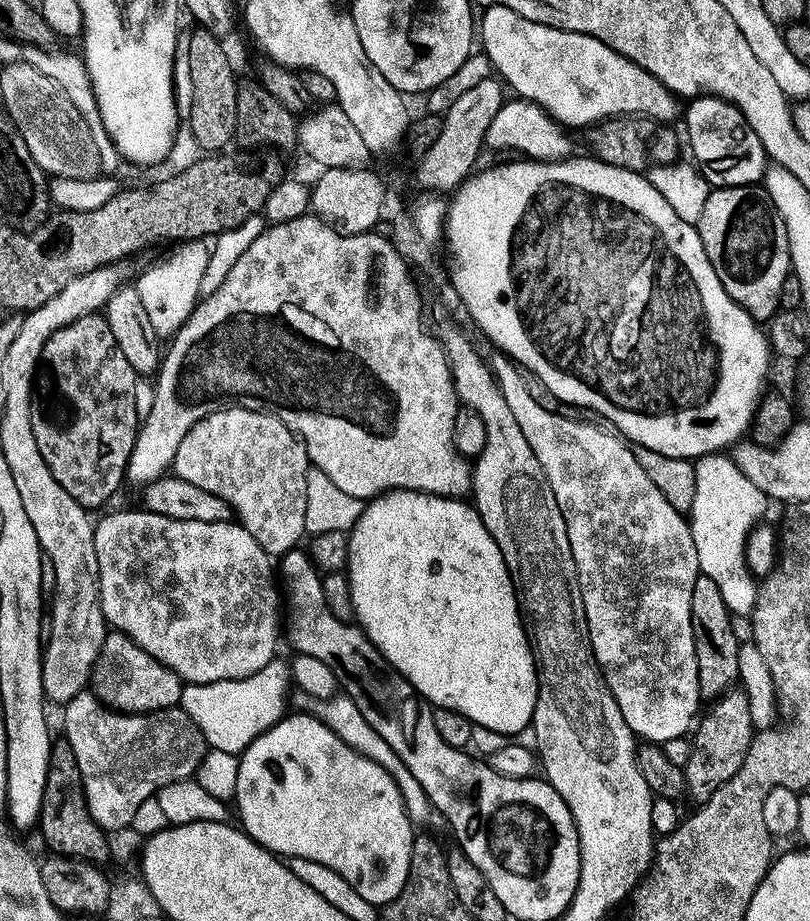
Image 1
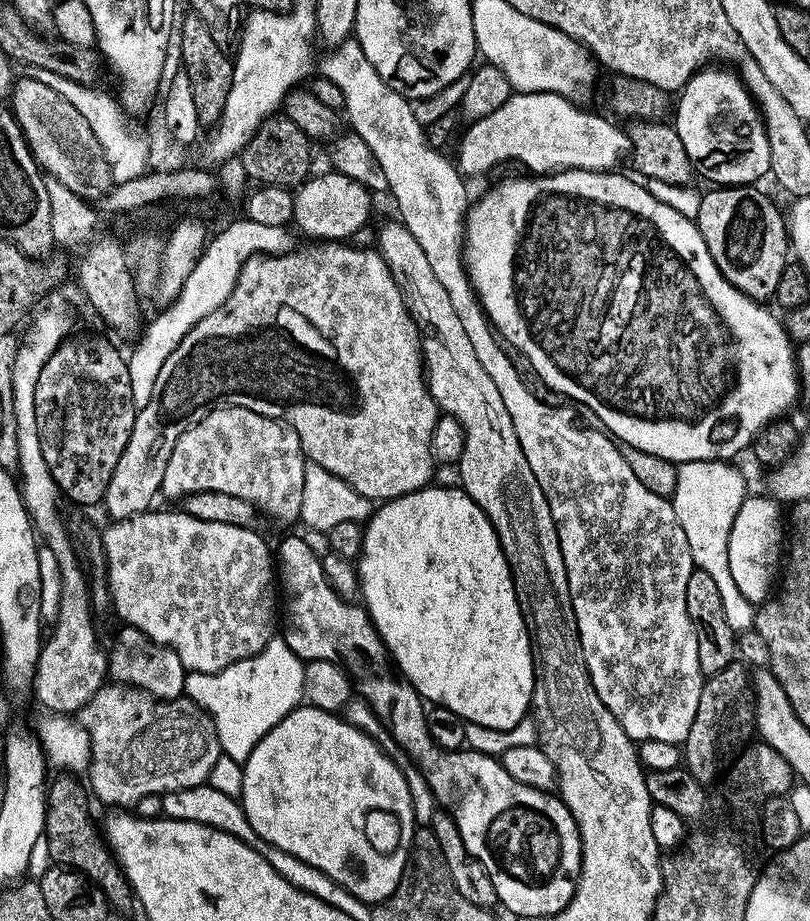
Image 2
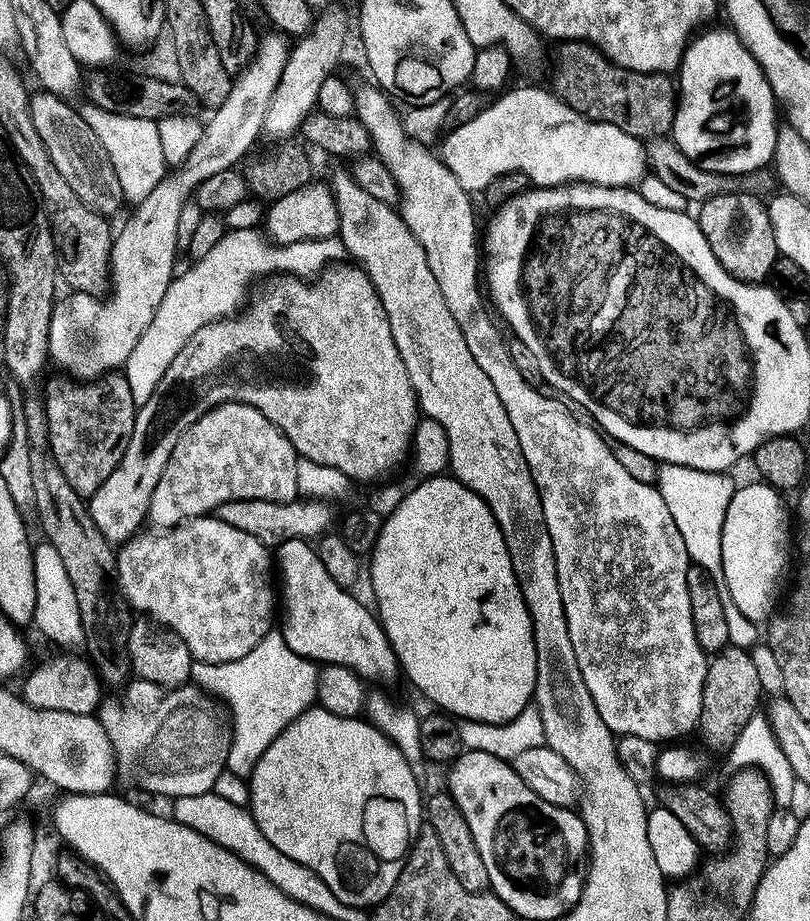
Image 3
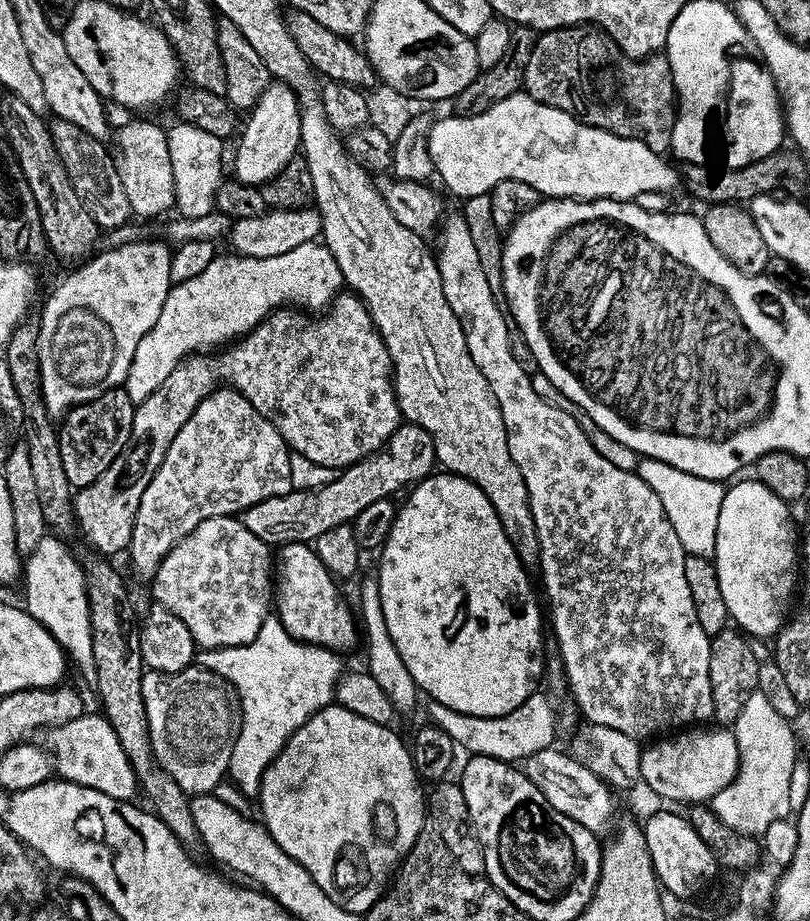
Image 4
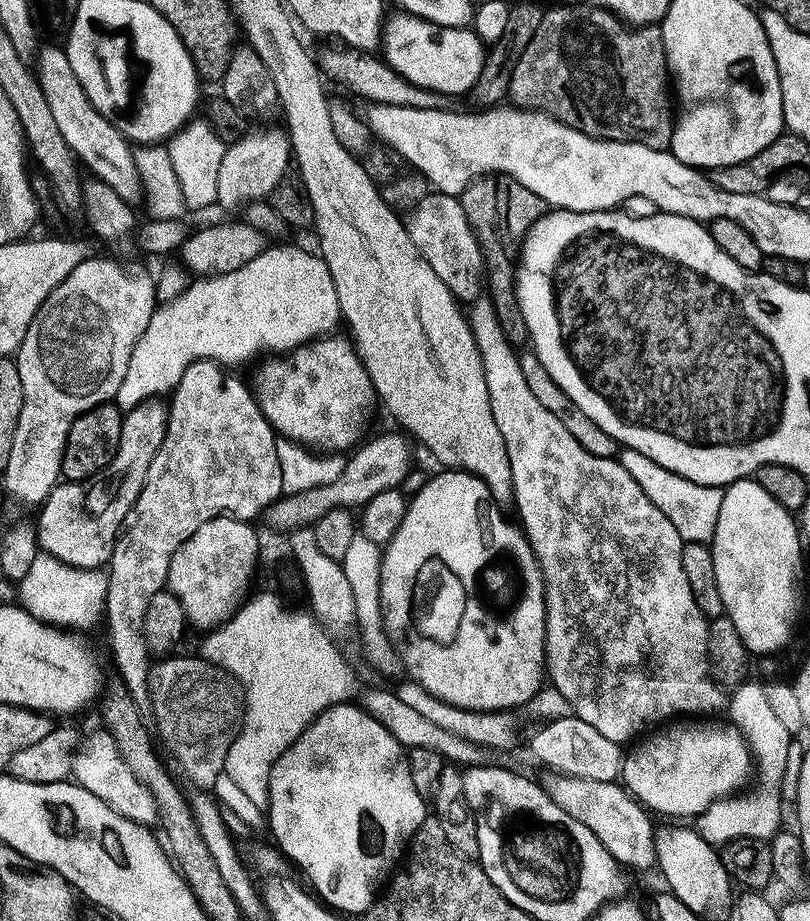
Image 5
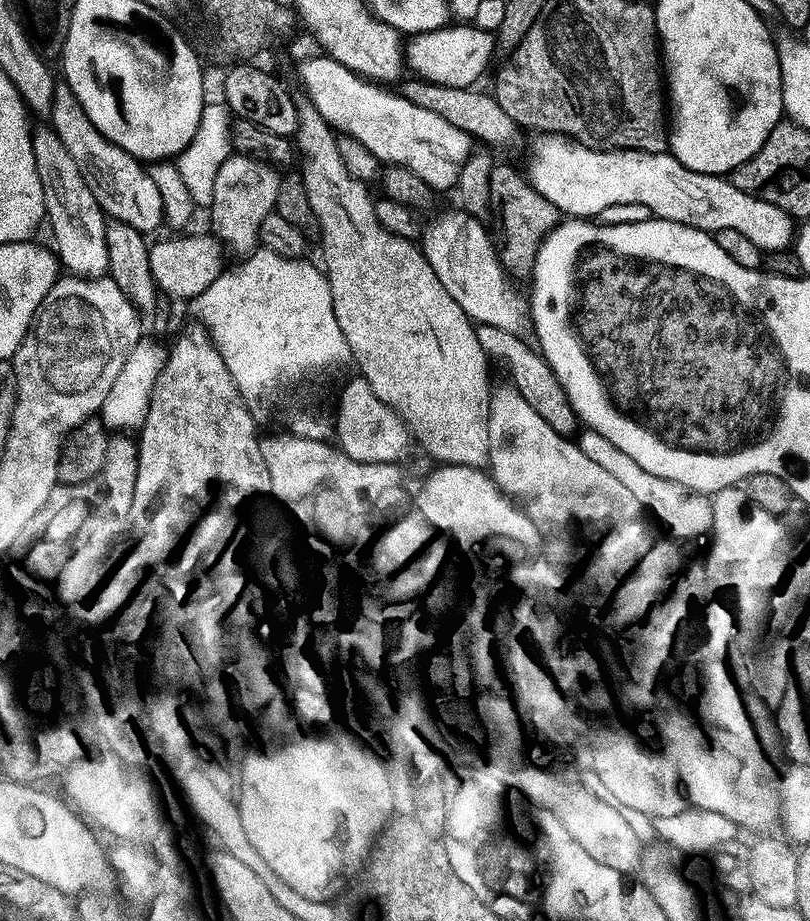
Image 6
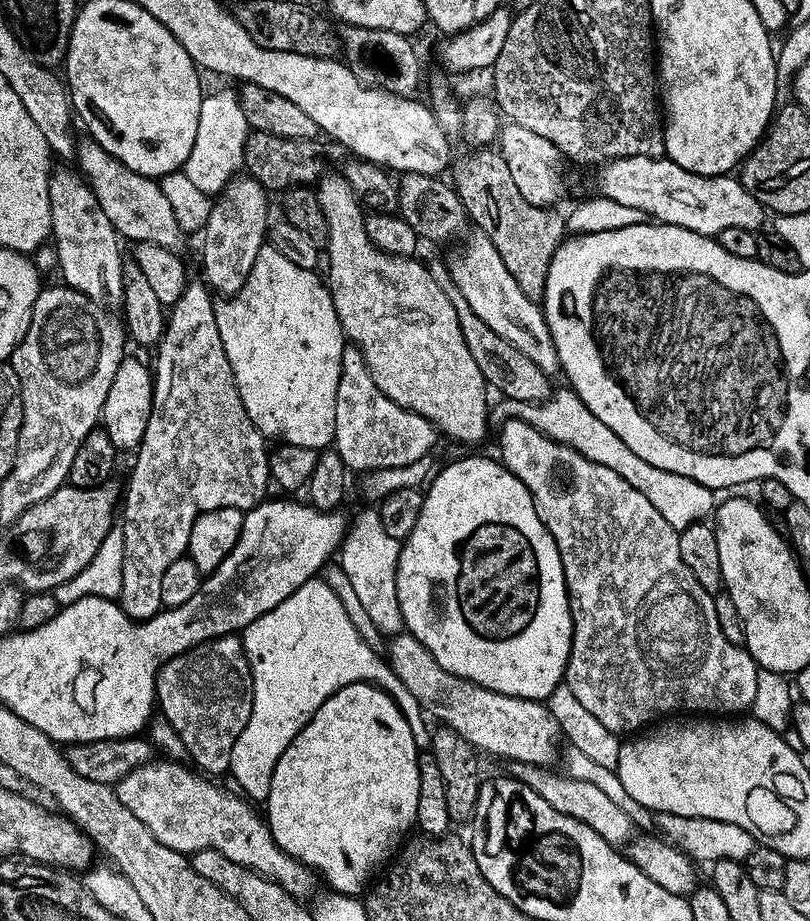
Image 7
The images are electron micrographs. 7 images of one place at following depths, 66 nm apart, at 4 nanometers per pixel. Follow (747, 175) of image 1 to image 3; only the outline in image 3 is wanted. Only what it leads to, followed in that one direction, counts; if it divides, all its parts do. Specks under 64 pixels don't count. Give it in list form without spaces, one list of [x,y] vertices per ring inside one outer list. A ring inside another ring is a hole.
[[[716,28],[713,32],[701,31],[695,38],[689,39],[678,69],[678,103],[670,136],[676,141],[682,154],[686,154],[686,158],[690,158],[690,162],[694,162],[702,170],[741,177],[746,172],[767,169],[773,163],[778,101],[750,50],[746,50],[735,32],[724,28]]]

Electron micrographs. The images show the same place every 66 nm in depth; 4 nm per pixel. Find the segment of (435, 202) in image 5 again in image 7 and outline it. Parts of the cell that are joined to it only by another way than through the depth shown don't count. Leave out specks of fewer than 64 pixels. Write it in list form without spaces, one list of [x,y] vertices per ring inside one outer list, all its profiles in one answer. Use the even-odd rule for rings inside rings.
[[[473,227],[468,236],[468,248],[462,248],[447,259],[448,273],[459,290],[461,301],[466,303],[482,322],[490,326],[504,341],[510,342],[520,353],[530,358],[549,376],[560,372],[560,359],[554,349],[554,340],[546,326],[543,307],[519,289],[518,282],[503,265],[498,250],[485,232]]]

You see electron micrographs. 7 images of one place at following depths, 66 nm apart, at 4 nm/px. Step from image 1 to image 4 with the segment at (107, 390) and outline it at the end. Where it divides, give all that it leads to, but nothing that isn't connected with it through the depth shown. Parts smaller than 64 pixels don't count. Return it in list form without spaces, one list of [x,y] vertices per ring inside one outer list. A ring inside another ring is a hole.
[[[123,387],[112,388],[90,402],[80,404],[69,412],[63,413],[58,424],[58,435],[62,467],[73,489],[90,486],[118,458],[118,454],[128,444],[132,433],[132,423],[136,413],[136,404]]]

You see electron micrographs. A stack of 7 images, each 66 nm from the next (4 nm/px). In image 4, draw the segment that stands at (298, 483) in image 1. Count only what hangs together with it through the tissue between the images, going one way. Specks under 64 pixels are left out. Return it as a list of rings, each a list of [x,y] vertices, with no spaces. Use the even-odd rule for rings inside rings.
[[[223,386],[211,392],[205,400],[198,402],[190,418],[186,418],[186,426],[174,434],[174,442],[170,442],[166,458],[162,458],[162,466],[158,466],[154,478],[150,478],[150,486],[142,490],[142,498],[136,507],[132,537],[126,549],[126,556],[132,559],[133,570],[144,582],[151,581],[168,551],[206,518],[236,516],[266,498],[293,491],[290,482],[292,455],[280,431],[265,416],[258,414],[258,410],[254,410],[252,403],[243,394]]]

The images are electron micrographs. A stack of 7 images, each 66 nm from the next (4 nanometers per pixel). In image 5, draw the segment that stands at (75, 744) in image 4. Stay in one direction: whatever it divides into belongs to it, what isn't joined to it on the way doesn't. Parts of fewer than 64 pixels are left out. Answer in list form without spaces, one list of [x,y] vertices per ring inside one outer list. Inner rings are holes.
[[[98,728],[79,741],[73,753],[72,776],[75,783],[80,784],[95,797],[102,798],[108,806],[132,821],[149,826],[157,823],[157,806],[153,796],[146,792],[144,784],[137,779],[129,764],[123,760],[113,736],[107,729]]]

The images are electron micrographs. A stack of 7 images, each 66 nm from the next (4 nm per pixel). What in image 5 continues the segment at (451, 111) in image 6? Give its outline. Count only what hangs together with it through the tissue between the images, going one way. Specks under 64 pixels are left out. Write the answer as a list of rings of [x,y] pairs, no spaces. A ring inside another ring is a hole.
[[[347,46],[328,47],[332,48],[324,48],[320,53],[315,53],[314,56],[321,73],[329,81],[332,79],[334,83],[342,84],[344,87],[349,88],[354,95],[368,100],[367,102],[402,106],[403,108],[417,108],[418,110],[447,109],[449,107],[449,97],[429,88],[414,86],[414,82],[406,82],[389,64],[385,64],[383,59],[380,59],[377,55],[367,54],[359,49],[352,49]]]

